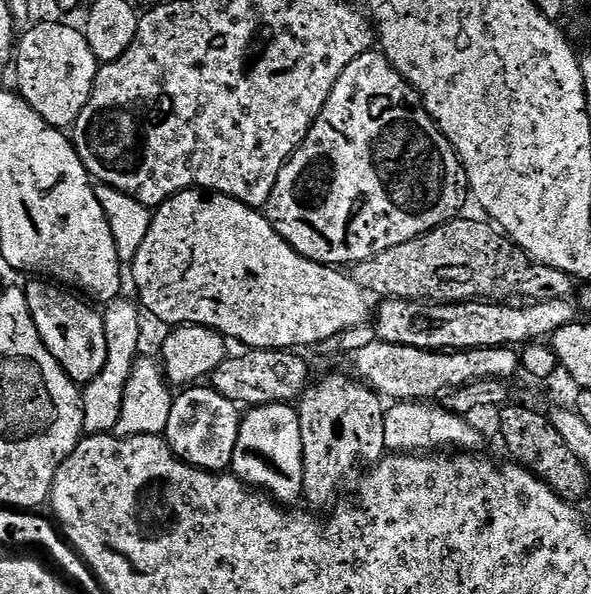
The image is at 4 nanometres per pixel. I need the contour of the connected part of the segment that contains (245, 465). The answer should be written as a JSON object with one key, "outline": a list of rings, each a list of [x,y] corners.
{"outline":[[[294,404],[257,405],[248,408],[242,414],[237,435],[237,447],[233,447],[233,459],[230,472],[244,485],[255,491],[262,491],[266,496],[282,503],[294,506],[295,500],[303,497],[303,452],[301,451],[301,423]]]}

